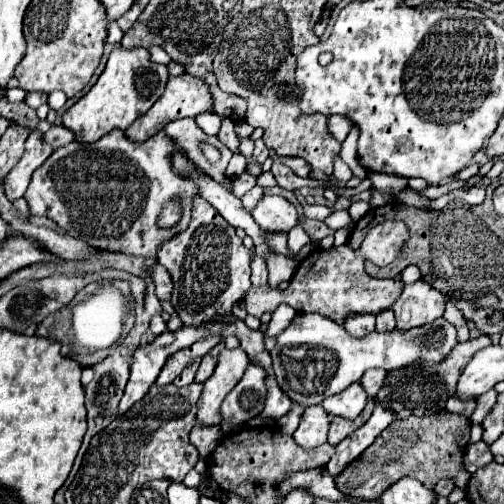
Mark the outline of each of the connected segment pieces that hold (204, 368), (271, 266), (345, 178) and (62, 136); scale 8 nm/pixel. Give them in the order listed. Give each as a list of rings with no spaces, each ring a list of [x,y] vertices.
[[[224,343],[216,345],[214,349],[210,349],[210,353],[206,353],[202,357],[202,363],[200,363],[200,369],[196,373],[196,383],[204,383],[212,373],[214,373],[214,367],[216,367],[216,361],[218,361],[218,353],[224,349]]]
[[[272,257],[268,261],[268,287],[280,285],[283,281],[290,280],[295,273],[298,263],[296,261],[286,261],[284,257]]]
[[[337,157],[334,162],[333,176],[337,181],[347,183],[352,177],[353,173],[340,157]]]
[[[54,125],[54,127],[50,127],[44,135],[42,135],[42,139],[48,143],[48,145],[52,145],[52,149],[58,149],[58,147],[64,147],[64,145],[68,145],[68,143],[72,143],[74,141],[74,133],[70,133],[66,127],[62,127],[62,125]]]

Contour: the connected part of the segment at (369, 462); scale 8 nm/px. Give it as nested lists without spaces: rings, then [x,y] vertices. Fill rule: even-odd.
[[[444,413],[444,415],[432,415],[432,417],[406,417],[400,421],[392,421],[354,461],[354,465],[348,465],[342,475],[338,475],[336,485],[340,491],[344,491],[350,497],[362,497],[362,499],[378,499],[394,481],[400,477],[414,477],[426,485],[426,489],[434,489],[440,479],[452,479],[458,489],[466,489],[470,473],[462,465],[462,455],[470,439],[470,419],[456,415],[456,413]]]

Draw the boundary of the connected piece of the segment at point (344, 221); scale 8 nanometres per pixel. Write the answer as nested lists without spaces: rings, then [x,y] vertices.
[[[339,210],[332,213],[327,219],[325,223],[331,229],[337,230],[343,227],[353,226],[354,222],[349,215],[348,210]]]

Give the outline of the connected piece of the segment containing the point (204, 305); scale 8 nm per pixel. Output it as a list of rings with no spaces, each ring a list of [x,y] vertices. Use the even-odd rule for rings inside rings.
[[[202,197],[194,199],[194,213],[190,227],[170,239],[162,249],[158,249],[158,263],[170,271],[172,277],[172,295],[170,303],[180,317],[184,327],[198,327],[204,323],[226,319],[234,303],[244,299],[250,283],[250,257],[254,249],[246,249],[242,239],[238,239],[236,229],[222,221],[220,213]],[[230,267],[230,269],[228,269]],[[230,271],[230,275],[228,275]],[[230,277],[230,281],[228,281]]]

